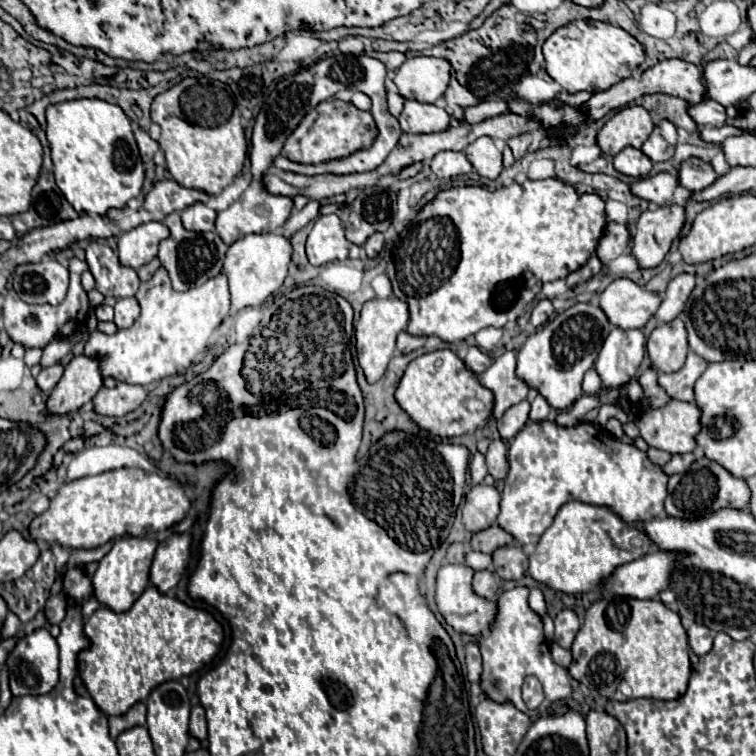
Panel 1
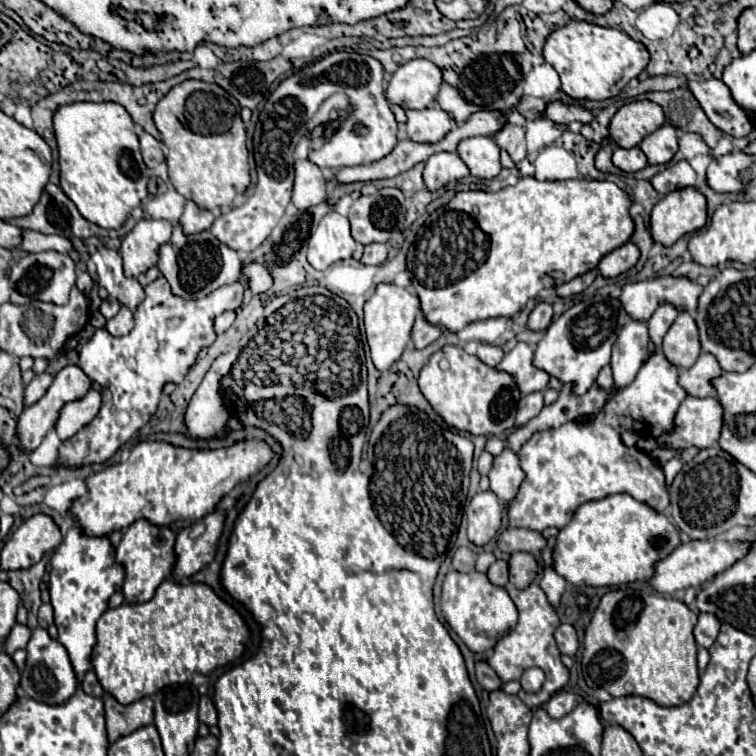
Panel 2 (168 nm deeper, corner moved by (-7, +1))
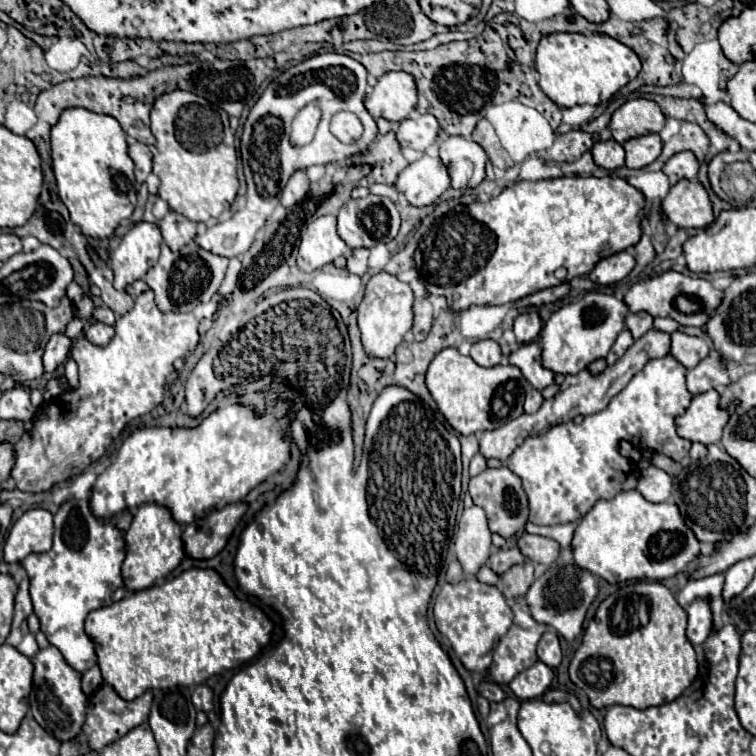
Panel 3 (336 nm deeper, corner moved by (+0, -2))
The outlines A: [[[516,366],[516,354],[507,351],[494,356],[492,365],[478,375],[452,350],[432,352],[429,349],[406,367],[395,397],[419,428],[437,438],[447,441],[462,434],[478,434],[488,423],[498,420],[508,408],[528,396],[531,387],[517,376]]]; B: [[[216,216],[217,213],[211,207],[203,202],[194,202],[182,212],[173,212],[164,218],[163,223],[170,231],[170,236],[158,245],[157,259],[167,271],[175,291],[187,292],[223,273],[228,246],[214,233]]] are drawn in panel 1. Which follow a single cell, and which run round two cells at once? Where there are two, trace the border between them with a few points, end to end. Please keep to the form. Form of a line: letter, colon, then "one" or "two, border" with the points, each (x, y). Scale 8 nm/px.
A: two, border (479, 375), (478, 380), (493, 394), (492, 421)
B: two, border (179, 213), (180, 221), (187, 229), (196, 232), (206, 232), (208, 230), (213, 232)

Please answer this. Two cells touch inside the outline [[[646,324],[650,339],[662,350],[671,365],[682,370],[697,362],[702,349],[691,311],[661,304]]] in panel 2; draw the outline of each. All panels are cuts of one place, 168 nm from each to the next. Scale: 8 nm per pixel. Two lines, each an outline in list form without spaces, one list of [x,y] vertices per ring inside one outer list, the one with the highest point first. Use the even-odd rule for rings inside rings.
[[[661,304],[657,307],[657,310],[653,312],[651,318],[646,323],[648,327],[649,337],[660,348],[662,340],[665,338],[665,334],[669,331],[671,325],[673,325],[677,316],[682,313],[680,308],[675,305]]]
[[[682,310],[662,340],[660,350],[669,363],[678,369],[687,369],[697,362],[702,349],[697,325],[691,311]]]

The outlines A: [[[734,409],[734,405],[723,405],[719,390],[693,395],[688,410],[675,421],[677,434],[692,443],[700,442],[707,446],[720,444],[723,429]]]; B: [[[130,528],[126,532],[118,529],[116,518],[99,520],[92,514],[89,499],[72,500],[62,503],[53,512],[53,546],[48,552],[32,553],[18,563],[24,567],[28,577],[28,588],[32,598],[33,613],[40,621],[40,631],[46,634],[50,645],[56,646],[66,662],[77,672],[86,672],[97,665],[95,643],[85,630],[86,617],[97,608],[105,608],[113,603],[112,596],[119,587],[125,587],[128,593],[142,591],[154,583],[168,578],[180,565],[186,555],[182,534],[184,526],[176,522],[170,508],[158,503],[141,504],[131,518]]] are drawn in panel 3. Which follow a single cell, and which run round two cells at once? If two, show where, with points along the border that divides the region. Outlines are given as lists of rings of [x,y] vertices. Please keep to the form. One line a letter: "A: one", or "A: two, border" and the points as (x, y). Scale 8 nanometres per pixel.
A: one
B: two, border (125, 532), (124, 538), (127, 550), (120, 567), (123, 586)

